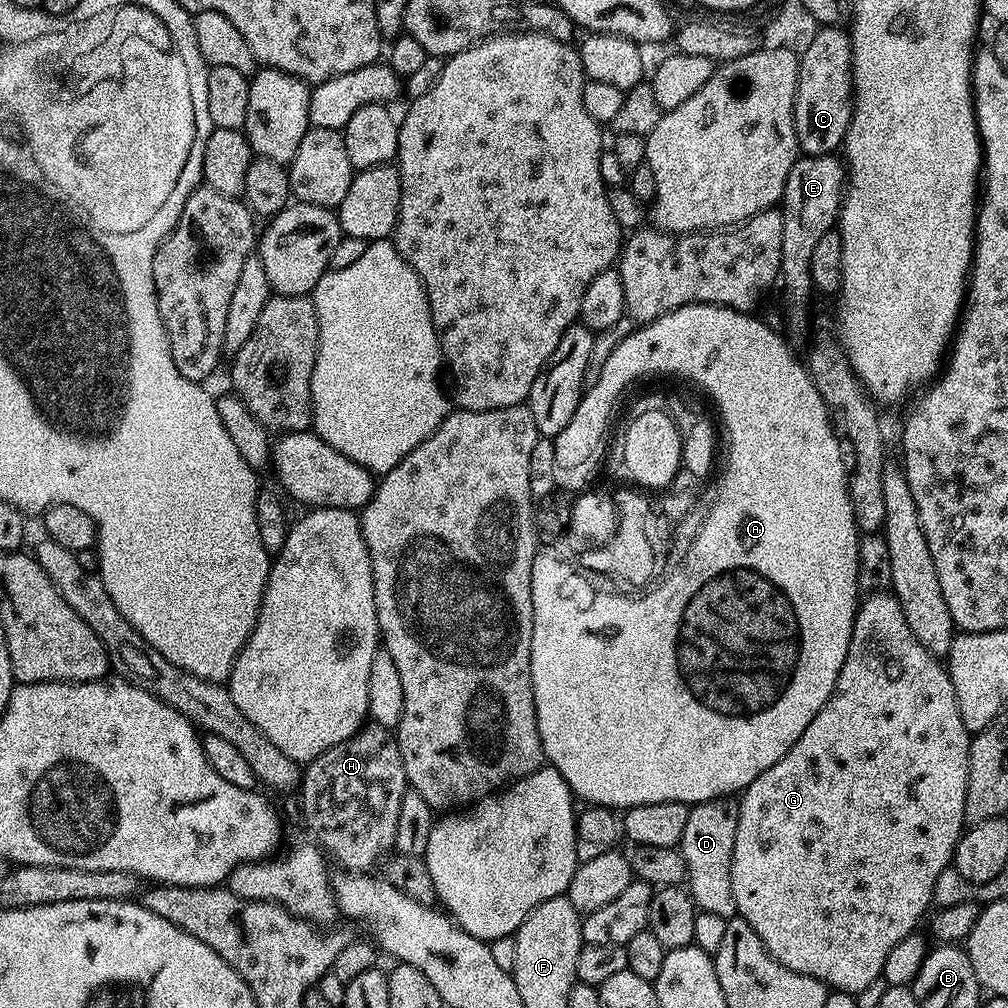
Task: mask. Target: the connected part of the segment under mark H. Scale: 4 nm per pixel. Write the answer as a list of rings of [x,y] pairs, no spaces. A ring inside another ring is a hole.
[[[368,722],[360,727],[350,738],[346,738],[346,742],[338,742],[338,746],[326,750],[326,754],[322,754],[316,760],[311,761],[311,763],[303,769],[302,779],[298,789],[298,797],[300,796],[300,804],[304,807],[304,820],[308,823],[309,830],[316,835],[316,837],[314,837],[315,843],[319,845],[333,861],[336,859],[337,862],[340,863],[339,867],[341,869],[368,874],[373,871],[372,867],[374,867],[376,863],[377,867],[377,865],[393,851],[396,843],[396,831],[398,830],[398,809],[402,807],[402,798],[405,792],[409,791],[409,788],[410,785],[406,778],[406,770],[402,766],[402,754],[398,750],[398,742],[396,741],[393,729],[383,728],[377,724]]]

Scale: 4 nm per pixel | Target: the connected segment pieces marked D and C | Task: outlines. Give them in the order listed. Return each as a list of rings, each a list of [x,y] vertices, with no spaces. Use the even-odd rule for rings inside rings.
[[[732,798],[707,800],[691,805],[686,818],[686,830],[678,845],[686,862],[686,891],[697,909],[706,914],[718,914],[729,921],[737,915],[734,886],[730,878],[730,862],[734,858],[734,834],[738,830],[739,803]]]
[[[820,26],[810,46],[799,53],[799,58],[794,98],[796,147],[805,156],[830,156],[843,145],[852,121],[852,42],[849,33],[840,26]]]

